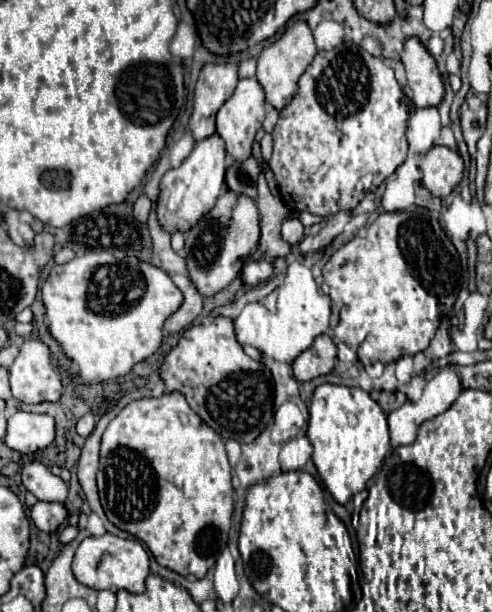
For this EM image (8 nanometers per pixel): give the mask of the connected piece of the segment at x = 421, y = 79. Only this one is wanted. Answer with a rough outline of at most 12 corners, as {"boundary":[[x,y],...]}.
{"boundary":[[419,39],[405,41],[401,61],[415,107],[437,107],[445,87]]}

